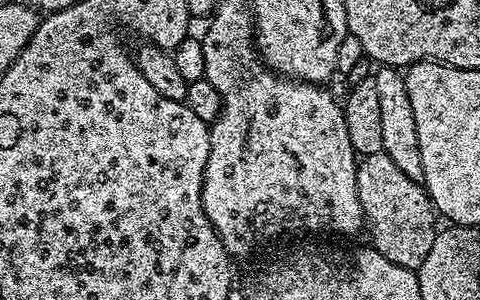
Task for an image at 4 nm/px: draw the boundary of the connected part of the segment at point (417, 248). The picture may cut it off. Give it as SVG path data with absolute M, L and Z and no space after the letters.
M383 152L362 158L355 166L355 174L357 175L357 195L361 199L363 208L363 219L366 228L368 230L371 228L370 244L381 255L385 255L389 263L397 263L397 267L419 270L421 263L425 263L425 255L429 255L430 249L433 248L433 239L437 232L435 205L431 202L427 190L420 182L409 179L409 175L405 175L405 171L400 171L397 163L393 163L393 159L389 159L389 155Z

